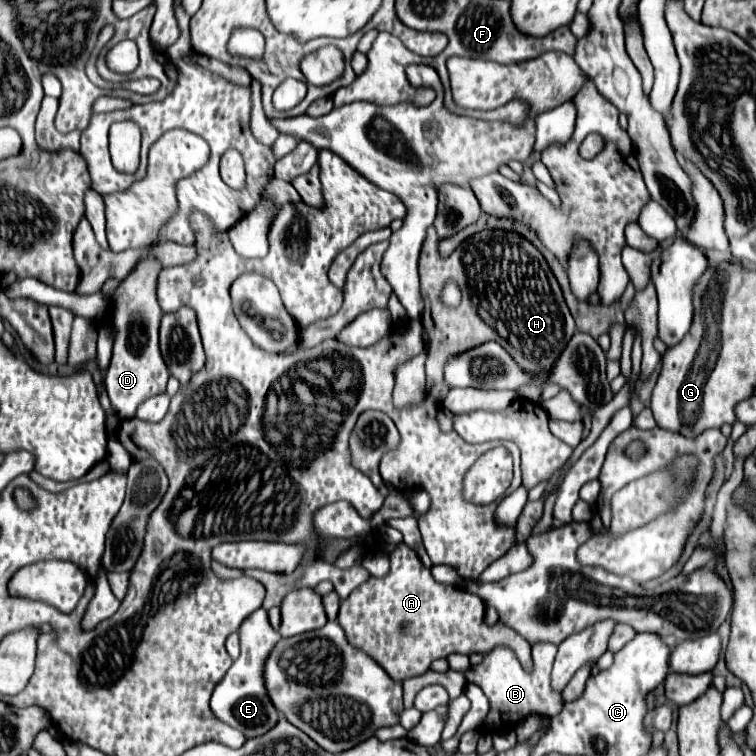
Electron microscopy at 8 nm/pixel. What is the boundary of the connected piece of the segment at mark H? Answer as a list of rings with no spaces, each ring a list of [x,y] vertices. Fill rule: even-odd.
[[[427,229],[427,241],[423,243],[419,259],[419,277],[425,301],[421,323],[425,329],[429,395],[435,395],[439,403],[447,395],[449,387],[443,381],[443,365],[447,359],[485,341],[497,341],[507,349],[507,353],[511,353],[513,361],[525,373],[531,373],[533,385],[517,389],[517,395],[539,403],[541,391],[559,359],[559,353],[563,353],[567,341],[571,341],[575,333],[575,321],[545,257],[531,241],[523,239],[523,235],[513,229],[477,231],[447,259],[439,257],[437,245],[439,237],[435,229]],[[447,279],[455,279],[463,291],[463,301],[457,309],[447,309],[437,299],[439,289]]]

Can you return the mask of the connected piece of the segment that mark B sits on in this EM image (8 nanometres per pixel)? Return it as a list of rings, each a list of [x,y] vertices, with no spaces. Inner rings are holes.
[[[535,643],[531,649],[535,667],[533,673],[525,673],[515,653],[507,649],[507,645],[497,645],[491,653],[483,657],[479,665],[471,665],[465,671],[467,683],[479,685],[491,703],[491,709],[481,725],[483,731],[491,731],[495,725],[517,725],[527,715],[555,717],[561,713],[565,701],[561,697],[561,691],[555,691],[551,687],[551,665],[554,663],[557,649],[553,643]]]

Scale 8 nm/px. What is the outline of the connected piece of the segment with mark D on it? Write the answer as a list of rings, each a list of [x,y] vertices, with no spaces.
[[[149,253],[139,265],[119,283],[113,301],[113,327],[117,329],[113,359],[105,373],[105,385],[111,405],[119,413],[119,419],[133,419],[135,409],[147,399],[165,393],[169,371],[159,353],[159,321],[163,311],[157,303],[157,277],[161,263]]]

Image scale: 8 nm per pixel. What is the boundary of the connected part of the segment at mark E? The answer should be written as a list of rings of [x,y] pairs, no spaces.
[[[257,609],[239,627],[239,639],[241,639],[241,657],[231,665],[225,677],[217,683],[211,697],[211,711],[215,713],[217,719],[241,731],[247,739],[251,739],[267,733],[279,721],[279,713],[275,705],[271,705],[271,699],[267,697],[267,687],[263,681],[263,665],[271,655],[273,645],[279,641],[279,633],[269,625],[267,611]]]

